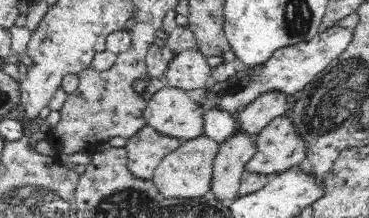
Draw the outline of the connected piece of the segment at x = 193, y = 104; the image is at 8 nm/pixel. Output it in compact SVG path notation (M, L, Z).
M168 86L158 90L144 108L148 125L164 135L183 140L205 136L204 116L207 110L186 91Z

